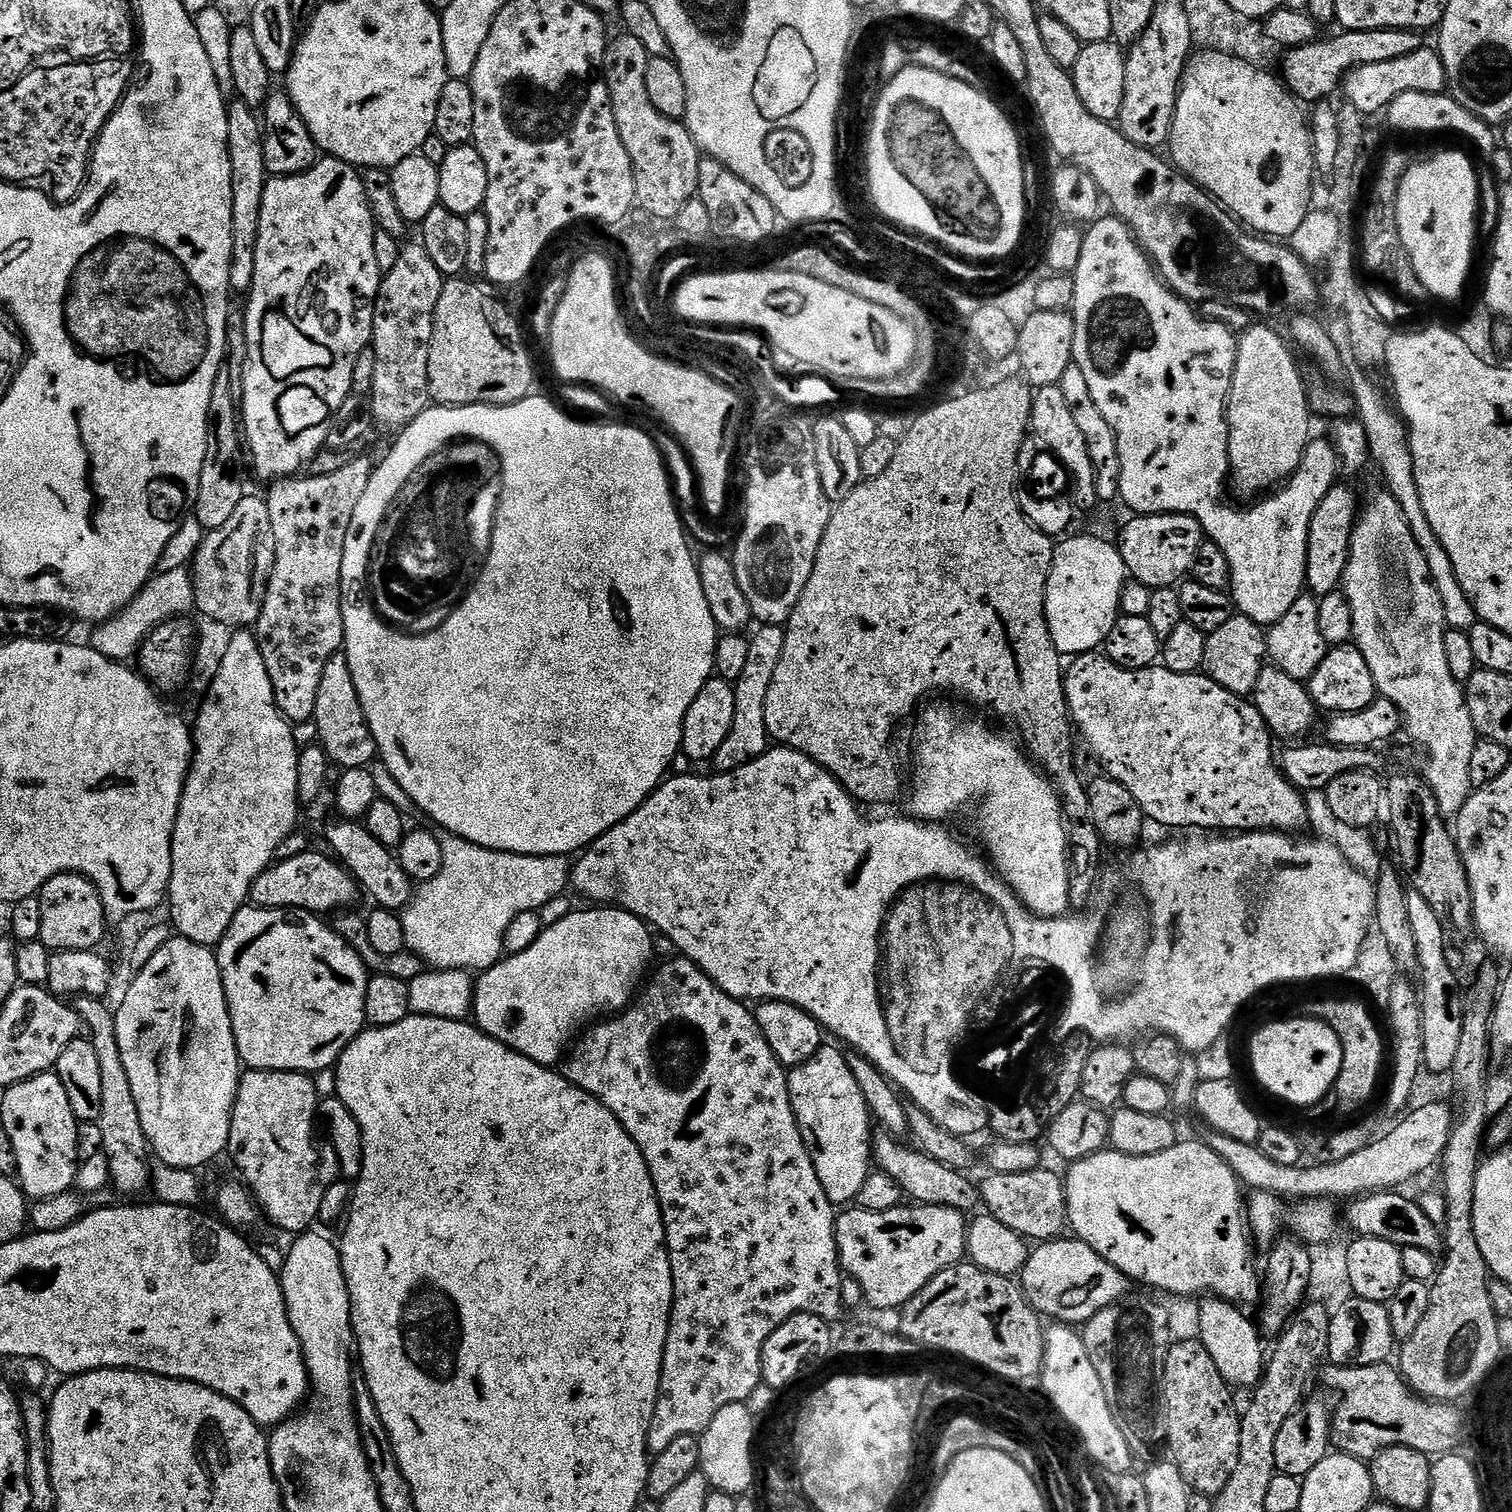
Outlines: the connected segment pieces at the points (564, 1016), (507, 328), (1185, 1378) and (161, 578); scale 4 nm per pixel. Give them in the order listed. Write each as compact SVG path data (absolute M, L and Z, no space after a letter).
M588 906L585 912L573 910L566 918L547 925L534 946L505 955L494 967L479 973L472 993L471 1015L476 1027L490 1038L534 1062L556 1066L565 1055L564 1044L571 1045L577 1033L597 1018L619 1014L633 1003L636 983L645 979L651 960L654 960L654 936L639 916L615 906Z
M468 278L449 279L442 298L438 298L434 338L430 342L433 405L457 408L471 404L516 404L533 391L532 356L524 345L519 322L502 301L487 292L487 287L479 288L476 284L479 283Z
M1177 1339L1171 1350L1166 1354L1166 1370L1164 1371L1164 1413L1168 1419L1167 1447L1172 1448L1171 1459L1182 1470L1182 1478L1186 1478L1188 1487L1193 1492L1201 1492L1213 1498L1226 1490L1226 1484L1238 1470L1238 1458L1240 1454L1240 1418L1241 1413L1236 1412L1232 1405L1232 1392L1227 1380L1210 1358L1206 1346L1199 1339Z
M187 567L170 570L168 573L155 573L123 611L93 629L90 646L103 657L120 663L129 661L130 657L133 659L139 653L141 645L158 625L189 615L188 612L195 609L195 602L192 574Z

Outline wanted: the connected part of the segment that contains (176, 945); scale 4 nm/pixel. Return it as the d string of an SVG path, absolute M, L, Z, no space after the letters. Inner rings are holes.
M169 938L146 962L146 966L135 973L132 985L120 1004L120 1009L115 1009L116 1037L118 1038L118 1051L122 1053L122 1066L126 1066L126 1074L130 1077L130 1091L134 1094L134 1102L138 1105L138 1118L142 1122L144 1137L148 1140L148 1146L153 1157L161 1165L174 1168L200 1170L203 1164L211 1162L215 1156L224 1156L230 1138L230 1122L236 1095L240 1089L240 1077L242 1075L242 1061L236 1043L234 1042L234 1030L230 1022L230 1010L226 1002L226 990L222 986L222 974L220 973L219 955L209 945L190 942L183 938Z

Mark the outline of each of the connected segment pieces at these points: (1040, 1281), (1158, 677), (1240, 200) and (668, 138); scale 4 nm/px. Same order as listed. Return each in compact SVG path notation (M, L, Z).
M1075 1238L1040 1242L1029 1251L1028 1261L1018 1280L1028 1303L1041 1317L1064 1326L1083 1326L1094 1314L1118 1304L1129 1295L1130 1281L1086 1242Z
M1085 654L1079 658L1073 659L1069 664L1072 665L1067 665L1066 668L1066 675L1064 677L1064 697L1068 699L1068 715L1074 725L1075 731L1078 733L1079 739L1081 736L1081 738L1088 743L1089 750L1096 755L1097 762L1104 767L1101 768L1103 775L1109 776L1111 780L1122 782L1126 786L1126 790L1130 790L1130 794L1134 794L1134 802L1138 802L1138 806L1144 811L1145 817L1147 817L1151 823L1153 820L1154 823L1161 824L1164 828L1220 828L1216 830L1227 830L1232 834L1243 834L1245 832L1282 832L1285 834L1296 834L1299 833L1299 828L1307 826L1308 808L1304 805L1305 797L1285 778L1284 773L1280 771L1280 765L1274 752L1272 756L1272 743L1274 743L1274 737L1272 733L1269 732L1266 722L1262 718L1262 714L1256 709L1256 705L1252 703L1251 699L1243 696L1235 696L1230 690L1218 686L1218 682L1214 682L1206 674L1197 674L1195 672L1191 672L1190 674L1174 674L1170 669L1163 666L1153 666L1144 668L1141 672L1135 672L1134 670L1126 670L1122 666L1110 662L1108 657L1103 654Z
M1200 50L1195 53L1189 59L1188 65L1184 68L1184 77L1180 79L1180 96L1176 100L1176 109L1174 110L1174 118L1172 119L1172 133L1168 136L1168 143L1166 145L1167 151L1172 151L1172 156L1170 155L1170 160L1173 165L1183 175L1187 176L1188 179L1194 181L1199 188L1203 188L1205 192L1208 193L1209 196L1215 198L1227 211L1231 212L1233 216L1236 217L1237 220L1240 221L1241 224L1247 226L1249 229L1252 230L1260 230L1256 228L1285 228L1285 233L1291 234L1292 232L1296 231L1298 226L1301 226L1304 219L1307 218L1308 213L1312 207L1311 204L1311 186L1312 186L1312 176L1313 173L1316 172L1316 164L1315 158L1313 156L1313 148L1312 148L1312 133L1310 131L1310 124L1309 121L1306 119L1306 116L1303 116L1300 113L1301 105L1298 103L1295 96L1292 95L1291 92L1288 91L1287 87L1279 79L1276 80L1274 78L1275 75L1271 71L1266 69L1259 69L1256 66L1252 66L1249 62L1240 61L1236 57L1232 57L1230 54L1216 52L1213 50Z
M620 34L617 40L615 37L608 41L608 48L604 52L602 72L611 96L611 106L614 110L615 125L619 127L619 137L622 138L623 144L627 146L631 154L637 205L646 210L653 221L672 222L685 208L686 202L697 195L698 166L702 153L683 121L666 118L651 105L650 94L646 89L646 66L649 59L646 46L642 46L638 38Z

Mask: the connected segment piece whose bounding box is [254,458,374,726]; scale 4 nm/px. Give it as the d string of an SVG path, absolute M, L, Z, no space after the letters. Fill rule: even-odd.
M349 459L334 474L304 474L299 478L277 480L266 493L270 527L274 530L274 566L266 577L268 589L254 631L274 686L276 706L285 720L296 726L308 724L313 719L322 672L331 656L344 647L344 619L340 605L342 546L346 546L346 529L350 527L350 518L354 518L358 501L370 483L373 467L373 461Z

